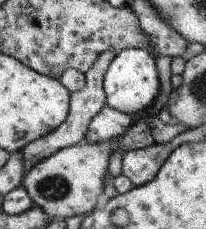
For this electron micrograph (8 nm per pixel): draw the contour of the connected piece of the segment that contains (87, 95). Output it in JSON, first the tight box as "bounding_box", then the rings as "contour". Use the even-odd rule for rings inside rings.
{"bounding_box":[21,50,117,173],"contour":[[[114,50],[100,53],[98,59],[95,59],[91,67],[84,73],[85,85],[83,89],[76,92],[70,92],[70,97],[68,99],[68,114],[61,125],[22,147],[21,151],[25,173],[27,173],[38,161],[53,155],[56,151],[59,151],[59,149],[85,141],[89,122],[99,113],[99,110],[106,105],[102,88],[102,79],[107,66],[111,63],[115,55],[117,55],[117,52]]]}

